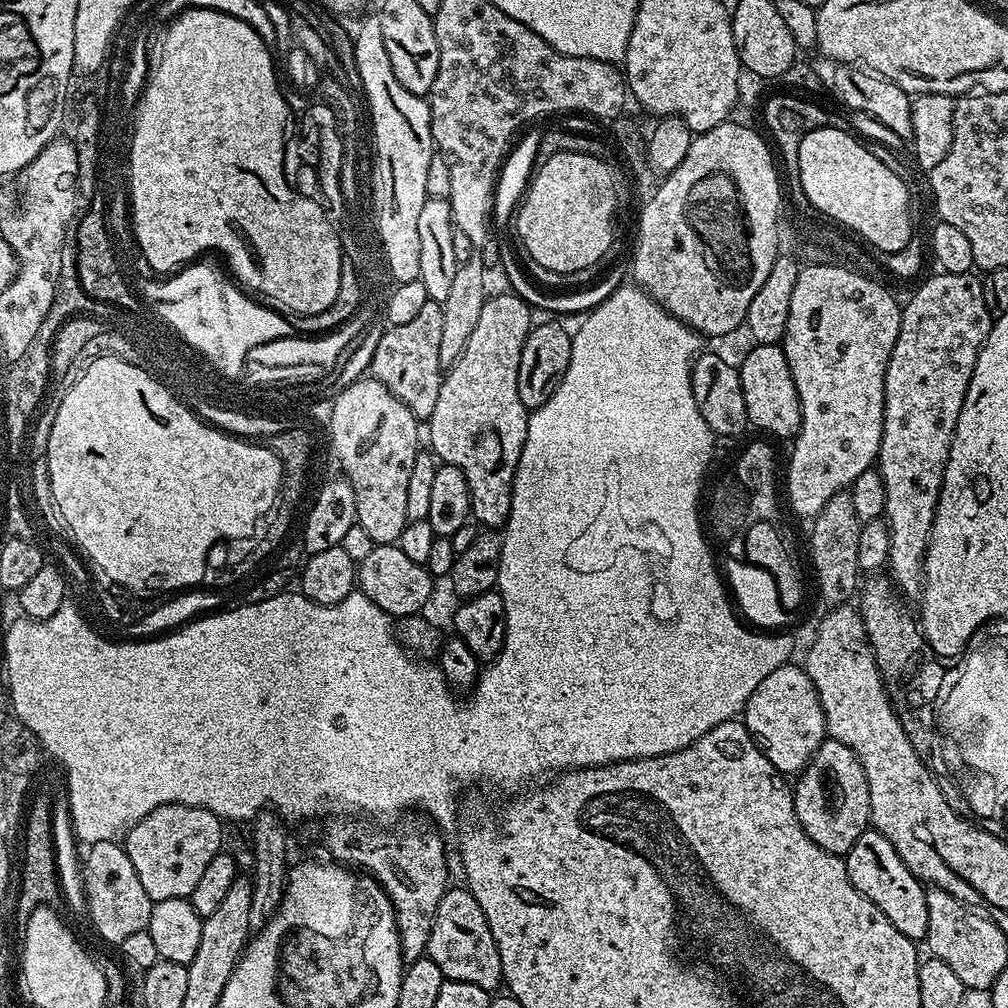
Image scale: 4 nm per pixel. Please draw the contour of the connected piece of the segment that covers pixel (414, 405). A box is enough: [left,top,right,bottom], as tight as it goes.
[371,299,442,422]

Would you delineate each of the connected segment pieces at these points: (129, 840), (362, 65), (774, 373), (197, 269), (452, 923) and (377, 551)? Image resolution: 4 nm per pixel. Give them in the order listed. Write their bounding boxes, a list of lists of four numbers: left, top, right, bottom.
[[122,804,224,902],[354,14,434,284],[738,343,802,438],[164,262,294,378],[426,887,504,994],[358,543,434,618]]

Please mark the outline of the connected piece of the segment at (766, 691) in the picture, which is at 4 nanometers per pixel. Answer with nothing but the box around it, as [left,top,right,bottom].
[742,662,828,774]

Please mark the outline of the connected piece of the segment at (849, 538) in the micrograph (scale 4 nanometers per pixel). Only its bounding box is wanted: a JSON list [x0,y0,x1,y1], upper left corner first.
[810,492,861,606]

